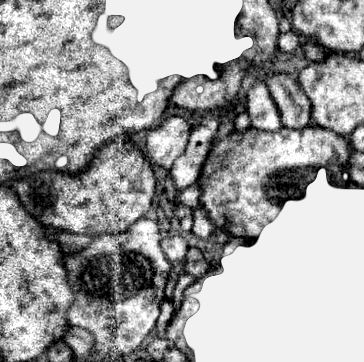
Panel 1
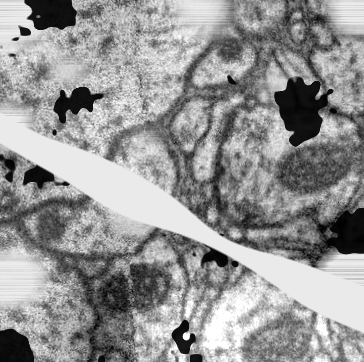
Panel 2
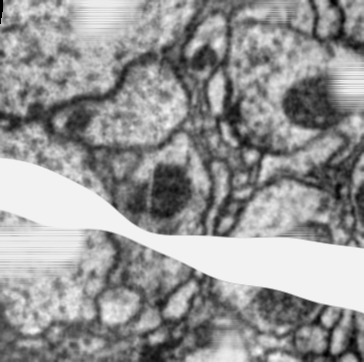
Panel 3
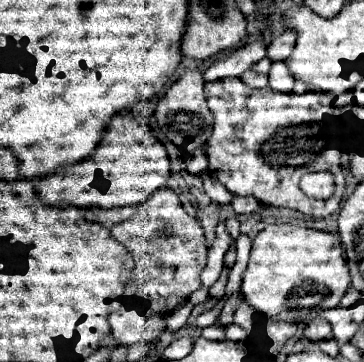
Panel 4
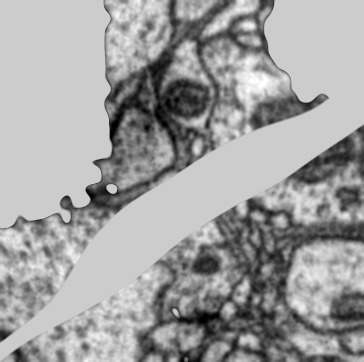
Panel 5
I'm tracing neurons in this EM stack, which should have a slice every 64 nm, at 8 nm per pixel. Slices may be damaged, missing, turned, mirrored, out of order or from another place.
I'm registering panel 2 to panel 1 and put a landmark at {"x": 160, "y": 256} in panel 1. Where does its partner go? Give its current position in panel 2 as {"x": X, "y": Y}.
{"x": 175, "y": 271}

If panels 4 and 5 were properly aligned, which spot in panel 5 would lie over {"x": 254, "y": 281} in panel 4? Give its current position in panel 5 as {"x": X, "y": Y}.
{"x": 291, "y": 296}

